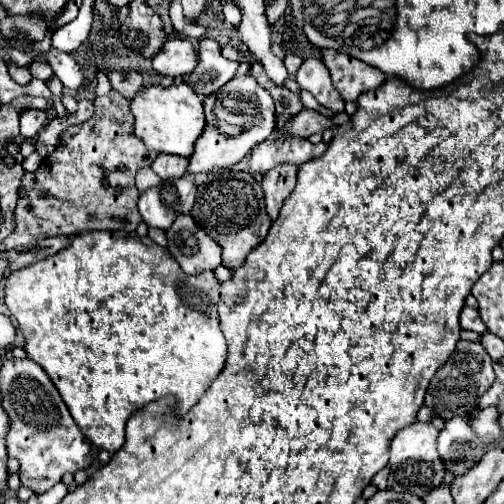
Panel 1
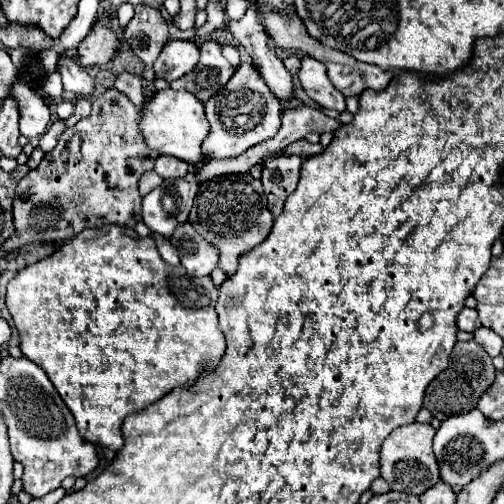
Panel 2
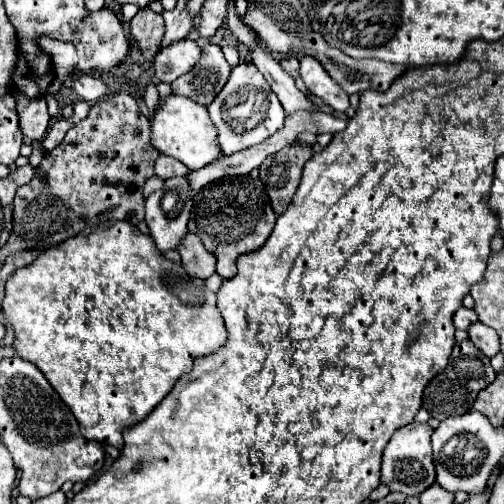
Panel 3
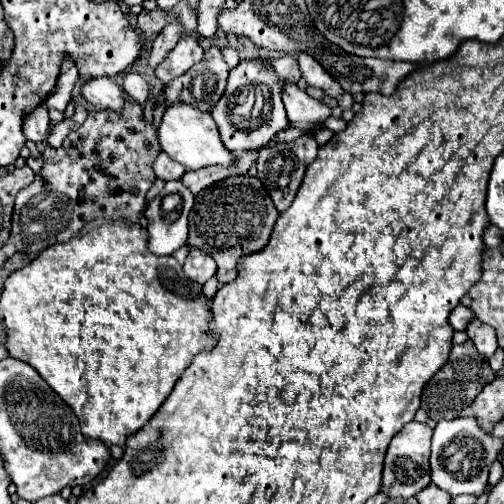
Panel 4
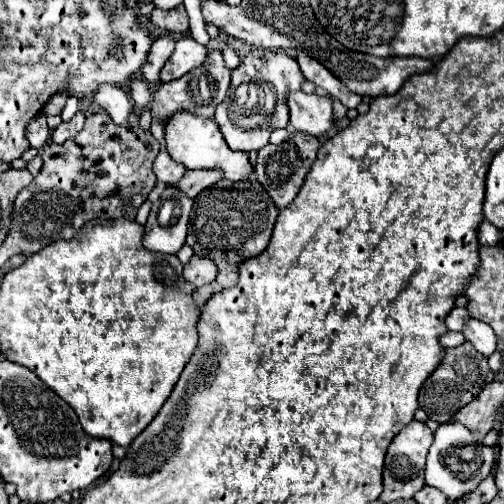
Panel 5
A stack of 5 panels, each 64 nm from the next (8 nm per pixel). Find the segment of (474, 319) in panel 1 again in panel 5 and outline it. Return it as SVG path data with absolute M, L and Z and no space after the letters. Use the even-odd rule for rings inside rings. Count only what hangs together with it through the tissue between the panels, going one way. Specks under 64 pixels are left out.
M454 308L454 310L450 310L450 314L446 316L444 324L446 324L446 328L448 328L450 332L460 332L462 326L464 326L468 320L470 320L470 316L468 316L468 310L466 310L466 308Z

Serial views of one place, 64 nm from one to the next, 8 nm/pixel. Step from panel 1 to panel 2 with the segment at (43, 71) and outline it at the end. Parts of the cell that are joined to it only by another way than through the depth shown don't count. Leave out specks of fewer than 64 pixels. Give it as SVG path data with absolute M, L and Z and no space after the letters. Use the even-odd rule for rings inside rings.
M46 50L46 52L40 52L40 54L38 54L38 58L40 58L40 64L42 64L42 68L46 70L46 74L52 74L52 72L56 72L58 54L56 54L54 50Z

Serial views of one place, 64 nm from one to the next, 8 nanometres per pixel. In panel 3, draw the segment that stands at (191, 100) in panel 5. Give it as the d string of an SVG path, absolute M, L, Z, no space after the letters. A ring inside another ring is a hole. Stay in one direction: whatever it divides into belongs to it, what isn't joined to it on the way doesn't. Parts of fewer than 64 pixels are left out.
M208 44L202 48L202 58L196 62L196 66L188 74L172 82L172 94L188 96L200 106L212 104L212 100L224 88L230 70L232 68L224 60L220 46Z

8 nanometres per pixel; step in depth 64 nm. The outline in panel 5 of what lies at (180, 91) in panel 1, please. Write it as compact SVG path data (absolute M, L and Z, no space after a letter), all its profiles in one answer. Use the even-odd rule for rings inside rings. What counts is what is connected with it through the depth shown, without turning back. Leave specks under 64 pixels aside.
M178 112L164 126L164 136L166 136L168 154L176 162L184 164L188 170L222 170L224 178L228 178L232 182L250 180L250 176L254 174L254 166L252 166L248 154L230 150L220 128L218 128L218 124L210 118L194 116L188 112Z

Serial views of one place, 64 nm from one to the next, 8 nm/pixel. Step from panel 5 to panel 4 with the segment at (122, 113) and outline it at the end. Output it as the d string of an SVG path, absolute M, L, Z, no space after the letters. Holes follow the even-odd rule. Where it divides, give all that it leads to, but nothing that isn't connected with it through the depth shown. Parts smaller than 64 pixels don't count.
M98 78L82 84L82 96L86 98L88 104L96 108L106 108L112 112L122 112L124 110L124 90L118 82L110 78Z

